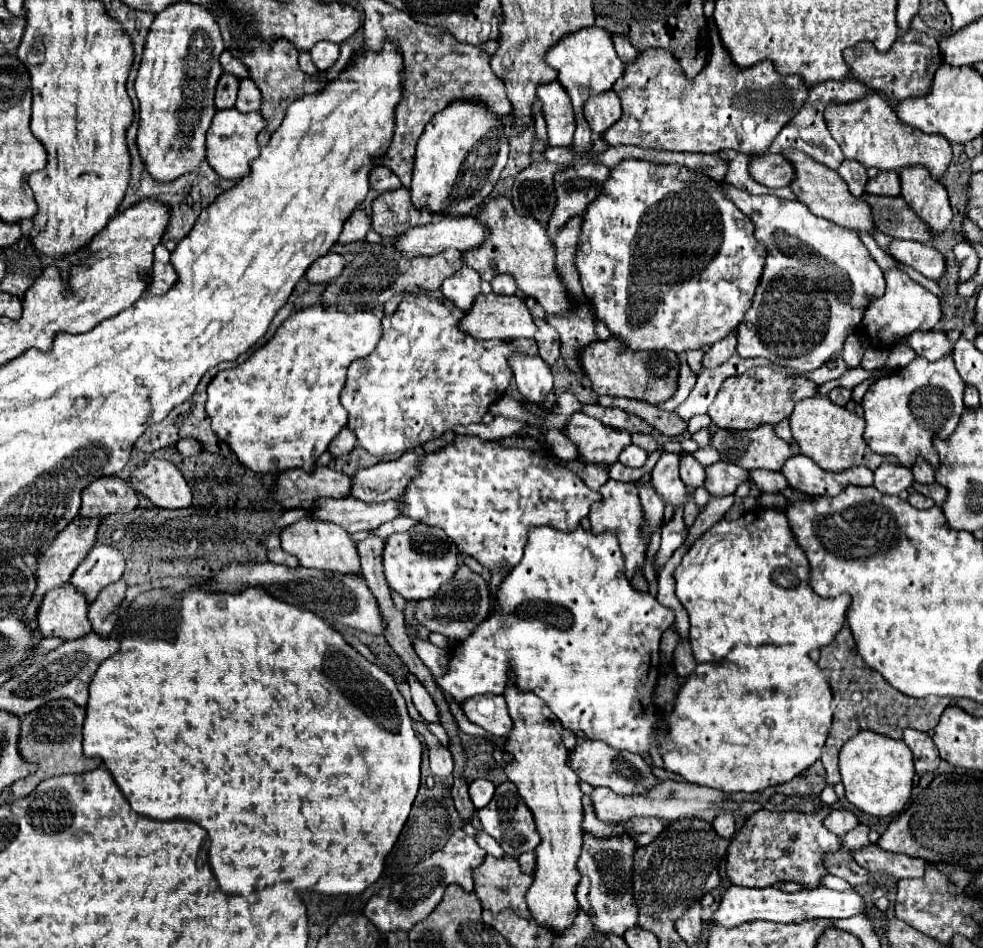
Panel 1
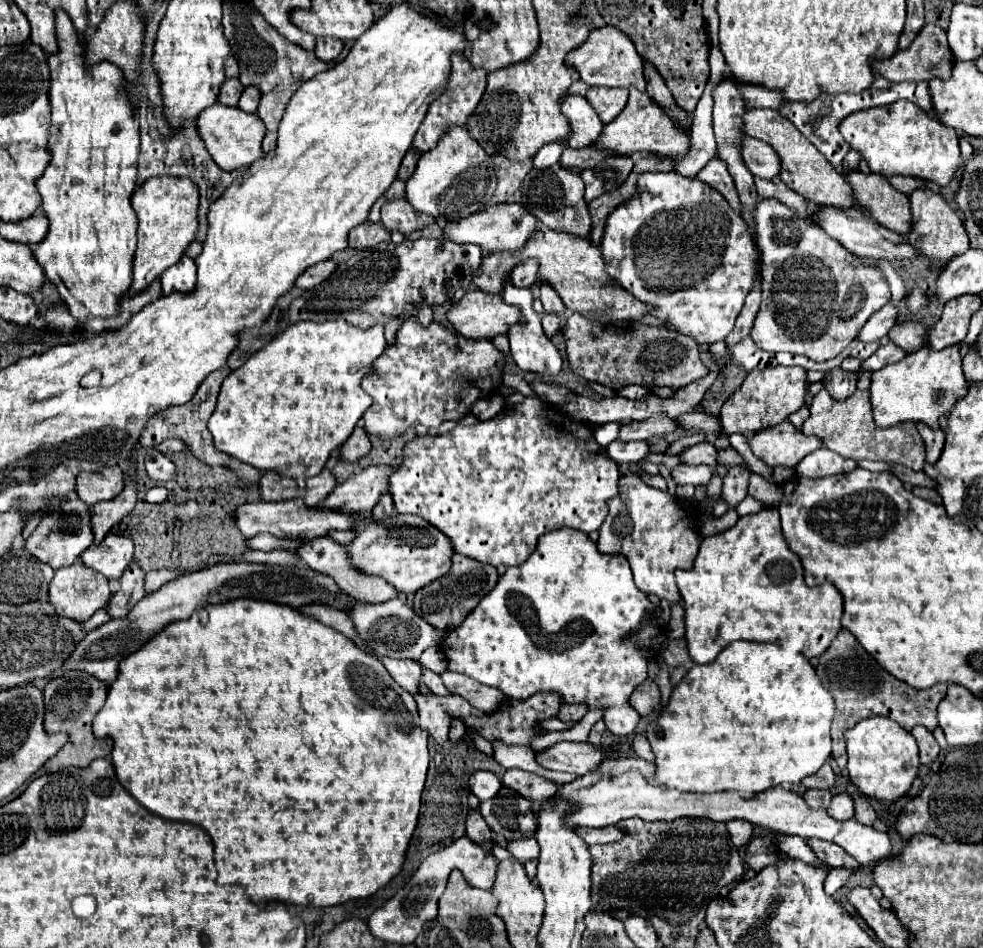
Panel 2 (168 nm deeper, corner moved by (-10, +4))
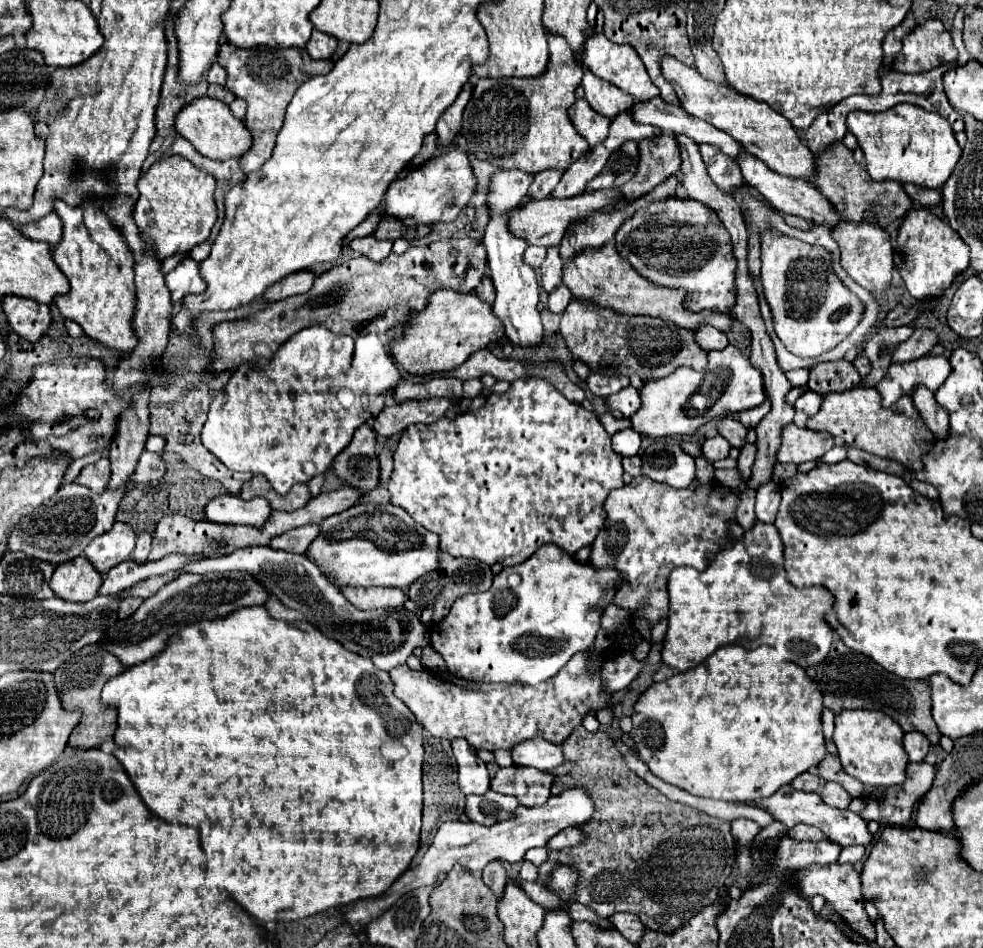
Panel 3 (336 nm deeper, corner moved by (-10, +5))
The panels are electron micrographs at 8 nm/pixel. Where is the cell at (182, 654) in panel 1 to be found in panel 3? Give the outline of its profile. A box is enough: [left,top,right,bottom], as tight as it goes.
[102,607,424,921]

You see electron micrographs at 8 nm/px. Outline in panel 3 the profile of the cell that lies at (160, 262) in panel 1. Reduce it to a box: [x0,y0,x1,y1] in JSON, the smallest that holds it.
[166,257,206,305]

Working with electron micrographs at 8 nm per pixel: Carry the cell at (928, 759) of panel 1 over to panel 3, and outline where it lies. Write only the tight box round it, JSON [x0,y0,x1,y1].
[904,731,930,761]

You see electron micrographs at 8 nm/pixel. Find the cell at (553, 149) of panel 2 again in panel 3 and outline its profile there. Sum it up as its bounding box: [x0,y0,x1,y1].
[482,169,544,345]

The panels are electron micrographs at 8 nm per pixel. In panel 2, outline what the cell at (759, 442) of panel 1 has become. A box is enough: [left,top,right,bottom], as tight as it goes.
[748,422,822,466]

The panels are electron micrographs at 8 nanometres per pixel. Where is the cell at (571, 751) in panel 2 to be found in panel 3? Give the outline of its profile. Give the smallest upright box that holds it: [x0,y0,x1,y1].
[510,739,564,771]

